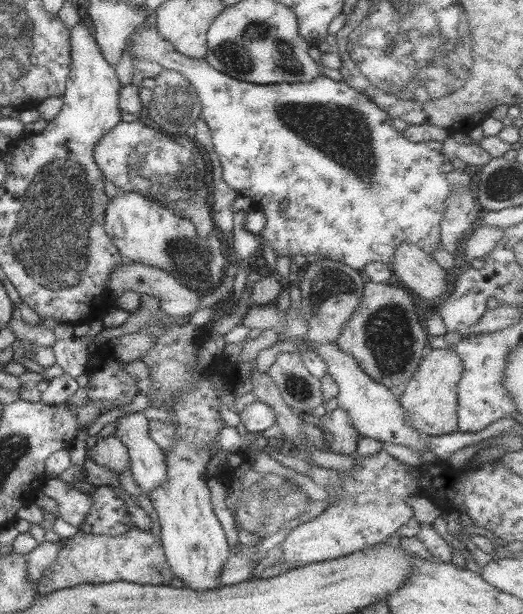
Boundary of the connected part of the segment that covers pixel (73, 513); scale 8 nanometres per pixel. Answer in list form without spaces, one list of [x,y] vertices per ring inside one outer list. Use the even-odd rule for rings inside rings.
[[[58,478],[47,479],[39,491],[56,500],[58,517],[62,517],[66,523],[70,523],[74,527],[78,527],[84,521],[84,517],[88,515],[88,511],[92,507],[92,500],[88,494],[80,492],[74,486],[68,485]]]

